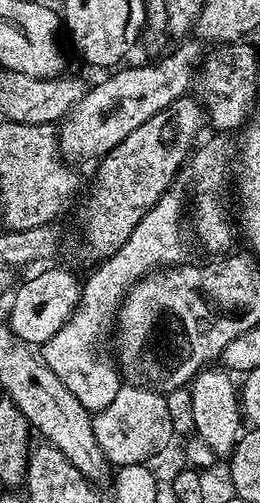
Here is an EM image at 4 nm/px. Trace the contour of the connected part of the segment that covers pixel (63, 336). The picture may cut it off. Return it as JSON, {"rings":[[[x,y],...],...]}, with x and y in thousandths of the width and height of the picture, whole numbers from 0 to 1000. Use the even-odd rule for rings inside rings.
{"rings":[[[819,268],[835,270],[812,272],[777,294],[769,288],[696,328],[681,340],[681,354],[665,360],[665,372],[638,378],[627,394],[612,394],[612,402],[596,402],[596,410],[581,410],[581,417],[565,417],[565,425],[550,425],[535,449],[519,449],[519,457],[504,457],[504,473],[488,473],[488,481],[473,481],[473,489],[458,489],[458,497],[442,497],[442,505],[400,511],[377,523],[388,527],[342,551],[323,551],[312,567],[312,598],[296,604],[296,614],[265,628],[265,638],[165,688],[173,722],[196,736],[212,736],[212,744],[227,744],[227,759],[242,759],[258,767],[258,775],[273,775],[273,783],[288,783],[288,791],[304,791],[304,799],[319,799],[319,807],[350,823],[381,821],[412,807],[427,807],[442,783],[458,783],[458,775],[473,769],[473,750],[462,738],[423,710],[419,716],[404,710],[404,700],[388,694],[388,674],[404,666],[415,670],[438,650],[450,634],[450,610],[481,594],[496,573],[523,557],[538,557],[573,541],[600,541],[608,533],[677,529],[715,515],[712,469],[696,463],[696,412],[708,410],[712,396],[738,386],[742,366],[762,364],[758,392],[742,398],[742,414],[750,419],[773,421],[773,477],[788,483],[792,497],[819,501],[804,505],[850,505],[892,495],[881,491],[896,485],[896,461],[904,469],[904,437],[900,431],[896,437],[881,431],[881,421],[865,416],[865,398],[850,388],[865,382],[865,364],[877,358],[885,364],[888,358],[888,328],[904,318],[904,286],[900,280],[896,286],[881,280],[877,268]]]}

